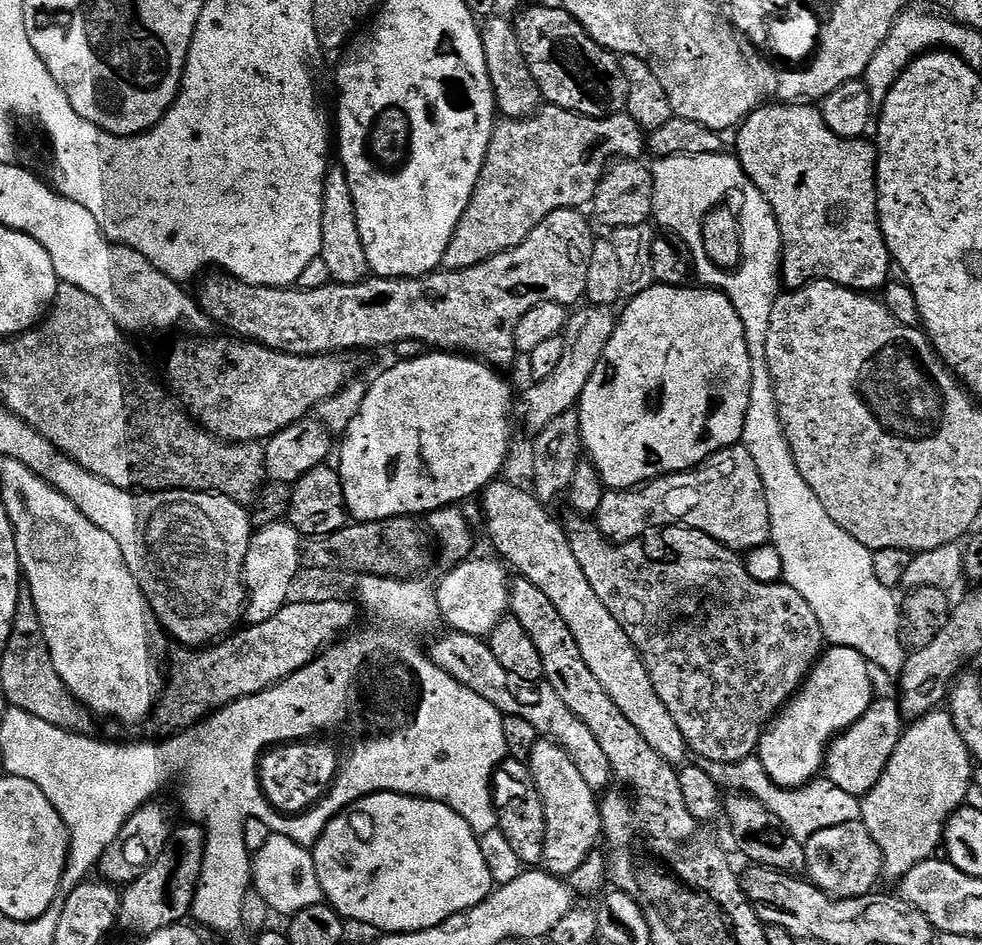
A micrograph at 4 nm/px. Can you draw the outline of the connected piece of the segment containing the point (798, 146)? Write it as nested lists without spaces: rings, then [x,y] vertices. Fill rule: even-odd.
[[[775,102],[767,108],[761,106],[752,112],[739,125],[736,136],[736,149],[734,155],[740,161],[742,170],[750,178],[750,182],[754,182],[754,186],[766,198],[768,205],[772,207],[774,218],[778,222],[778,230],[782,247],[780,250],[780,275],[782,284],[785,289],[804,288],[811,284],[814,280],[829,280],[843,288],[854,288],[865,294],[871,293],[871,288],[876,290],[883,289],[884,285],[889,283],[889,266],[892,255],[889,253],[888,243],[884,241],[884,235],[880,229],[880,215],[877,210],[877,186],[876,186],[876,170],[877,170],[877,154],[875,143],[869,142],[867,139],[847,140],[838,134],[834,134],[834,130],[830,130],[824,121],[824,113],[819,107],[813,106],[808,102]]]

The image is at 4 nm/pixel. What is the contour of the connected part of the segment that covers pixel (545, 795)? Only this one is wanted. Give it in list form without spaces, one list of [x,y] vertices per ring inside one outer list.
[[[537,739],[534,750],[526,762],[530,780],[536,783],[535,795],[544,804],[546,818],[546,838],[544,839],[543,867],[552,876],[570,878],[588,856],[593,855],[592,848],[602,836],[600,822],[600,806],[597,793],[590,786],[586,786],[578,766],[570,758],[564,748],[560,748],[553,740]]]

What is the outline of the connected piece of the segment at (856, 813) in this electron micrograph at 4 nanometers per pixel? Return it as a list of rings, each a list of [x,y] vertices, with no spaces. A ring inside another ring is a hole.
[[[751,756],[739,760],[738,763],[724,764],[701,761],[701,768],[713,778],[716,784],[728,790],[740,791],[756,797],[775,817],[782,822],[785,832],[802,845],[810,840],[819,830],[830,829],[831,826],[848,825],[860,820],[861,799],[834,786],[826,778],[817,778],[800,788],[778,787],[766,774],[759,757]],[[728,787],[728,788],[727,788]]]

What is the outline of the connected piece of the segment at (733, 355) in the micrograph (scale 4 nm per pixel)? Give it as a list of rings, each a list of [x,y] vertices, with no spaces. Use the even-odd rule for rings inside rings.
[[[662,284],[648,288],[644,292],[637,292],[635,296],[627,301],[628,305],[624,308],[624,313],[619,313],[616,321],[616,329],[610,338],[610,342],[606,346],[606,350],[602,354],[602,358],[598,362],[598,366],[594,370],[594,374],[590,378],[590,382],[586,382],[586,390],[582,390],[580,395],[580,403],[578,411],[580,414],[580,433],[584,439],[584,452],[590,454],[590,459],[596,465],[596,469],[600,472],[600,476],[604,480],[604,487],[608,490],[617,488],[635,488],[639,485],[646,484],[650,480],[655,480],[657,476],[670,476],[673,472],[687,472],[689,468],[695,468],[708,460],[711,456],[721,452],[724,448],[731,448],[739,445],[744,438],[744,423],[746,422],[746,410],[750,406],[750,382],[752,381],[752,363],[750,362],[750,354],[748,353],[748,343],[746,342],[746,334],[742,330],[742,322],[738,318],[738,314],[734,310],[732,303],[724,297],[723,292],[709,290],[704,286],[673,286],[671,284]]]

